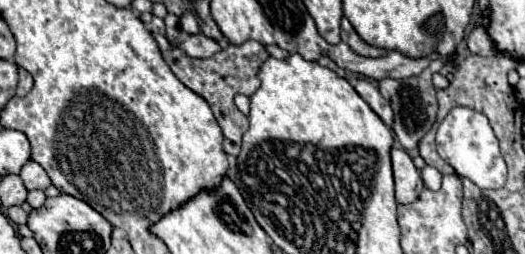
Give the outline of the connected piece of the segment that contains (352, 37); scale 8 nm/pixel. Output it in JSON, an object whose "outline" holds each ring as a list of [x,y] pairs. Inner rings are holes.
{"outline":[[[346,17],[342,19],[342,41],[344,41],[354,53],[358,53],[358,55],[362,55],[362,57],[380,57],[380,55],[386,53],[384,49],[378,49],[378,47],[372,47],[372,45],[368,45],[368,43],[364,43],[364,41],[360,39],[360,35],[354,31],[352,23],[350,23]]]}

